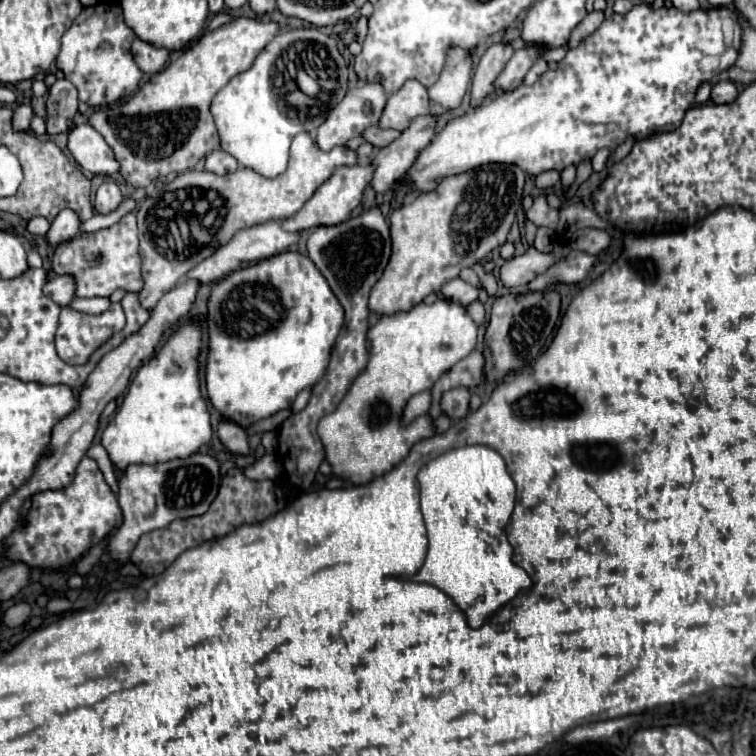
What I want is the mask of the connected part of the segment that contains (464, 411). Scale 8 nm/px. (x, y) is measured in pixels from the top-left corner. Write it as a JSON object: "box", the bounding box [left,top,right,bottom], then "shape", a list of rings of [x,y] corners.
{"box":[440,387,470,419],"shape":[[[456,387],[442,395],[440,405],[450,419],[462,419],[468,415],[468,401],[470,401],[470,391],[466,387]]]}

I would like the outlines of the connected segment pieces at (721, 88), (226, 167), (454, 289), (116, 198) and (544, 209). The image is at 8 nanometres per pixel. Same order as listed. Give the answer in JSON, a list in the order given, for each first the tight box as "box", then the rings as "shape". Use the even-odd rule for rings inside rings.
[{"box":[712,81,738,103],"shape":[[[720,81],[712,89],[712,101],[714,103],[732,103],[738,97],[738,89],[732,81]]]},{"box":[206,149,238,175],"shape":[[[216,149],[214,153],[210,153],[206,157],[206,171],[226,175],[226,173],[232,173],[236,169],[238,169],[238,161],[232,155],[228,155],[226,151],[222,151],[222,149]]]},{"box":[442,279,480,307],"shape":[[[452,279],[448,281],[444,287],[442,287],[442,293],[454,301],[454,303],[460,303],[462,307],[468,307],[470,303],[474,303],[478,299],[478,293],[480,293],[480,287],[476,285],[470,285],[462,279]]]},{"box":[94,181,122,215],"shape":[[[106,181],[106,183],[102,183],[102,187],[98,187],[96,199],[94,199],[94,209],[98,213],[106,215],[106,213],[114,211],[120,203],[122,203],[122,193],[114,181]]]},{"box":[528,195,558,227],"shape":[[[540,195],[534,199],[534,205],[530,207],[528,211],[528,219],[534,223],[534,225],[544,225],[544,227],[556,227],[558,225],[558,211],[552,209],[548,203],[546,203],[546,197]]]}]

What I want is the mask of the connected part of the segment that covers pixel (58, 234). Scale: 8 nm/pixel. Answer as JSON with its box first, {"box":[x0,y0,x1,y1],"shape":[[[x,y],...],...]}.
{"box":[46,209,82,243],"shape":[[[62,209],[58,213],[58,217],[52,221],[52,227],[46,237],[50,243],[70,241],[72,237],[76,237],[80,233],[80,225],[82,225],[82,221],[72,209]]]}

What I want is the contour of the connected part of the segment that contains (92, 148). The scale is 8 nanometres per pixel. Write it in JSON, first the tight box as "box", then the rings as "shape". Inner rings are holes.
{"box":[68,123,118,175],"shape":[[[88,123],[74,125],[68,131],[68,149],[78,165],[96,175],[118,173],[118,163],[110,153],[104,137],[92,129]]]}

